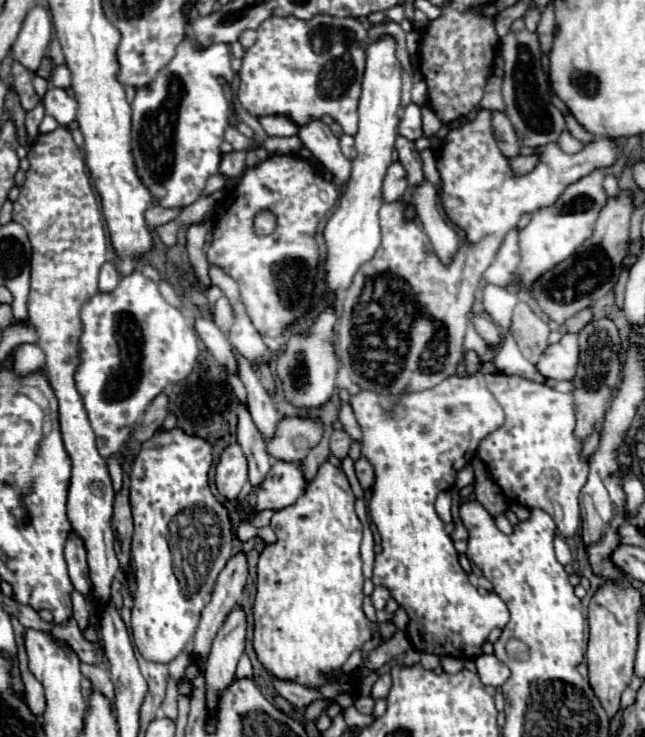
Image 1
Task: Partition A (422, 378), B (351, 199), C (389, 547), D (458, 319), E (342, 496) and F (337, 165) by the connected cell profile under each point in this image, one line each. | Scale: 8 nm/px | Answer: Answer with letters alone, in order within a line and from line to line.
A D
B
C
E
F

